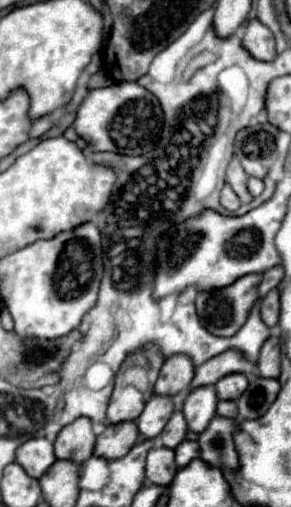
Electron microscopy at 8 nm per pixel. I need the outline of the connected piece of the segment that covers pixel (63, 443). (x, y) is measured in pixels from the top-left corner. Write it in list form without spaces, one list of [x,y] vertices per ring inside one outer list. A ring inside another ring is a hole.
[[[81,416],[67,424],[55,440],[55,456],[61,460],[73,460],[77,464],[93,456],[97,436],[93,434],[93,424],[89,418]]]

